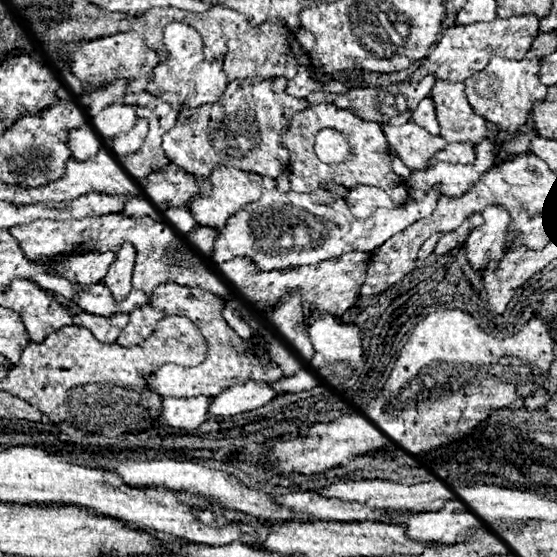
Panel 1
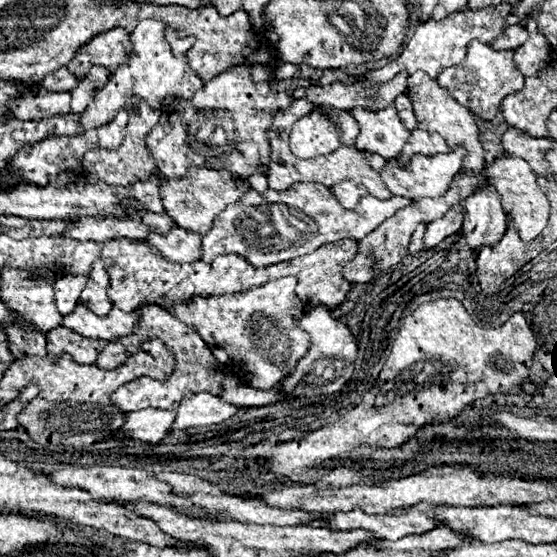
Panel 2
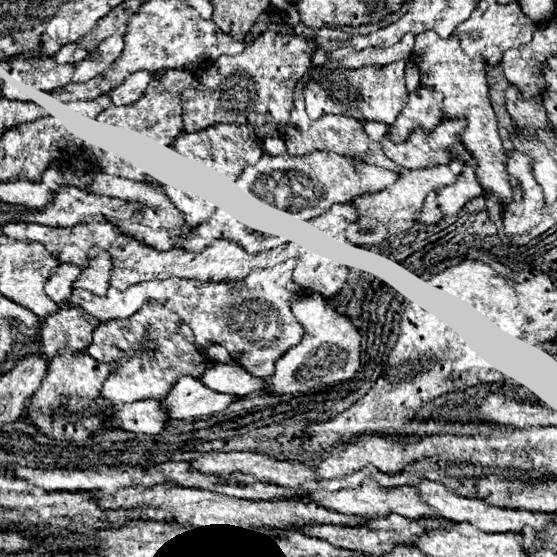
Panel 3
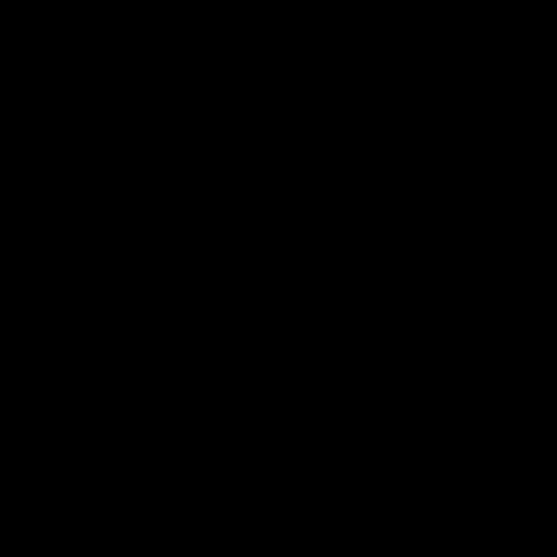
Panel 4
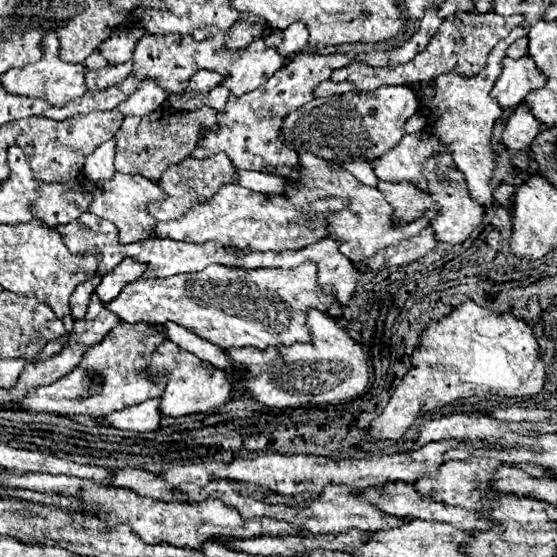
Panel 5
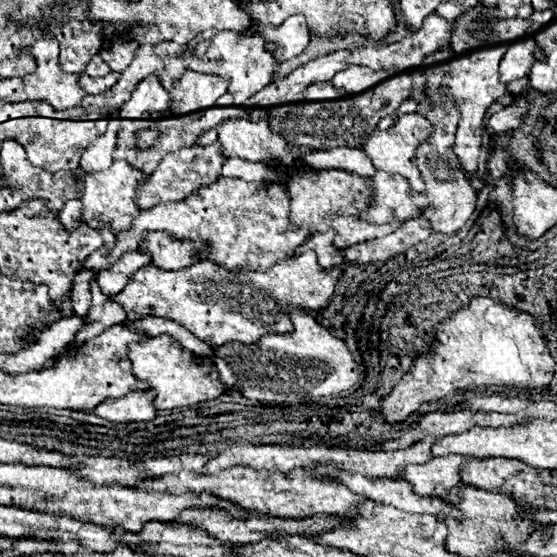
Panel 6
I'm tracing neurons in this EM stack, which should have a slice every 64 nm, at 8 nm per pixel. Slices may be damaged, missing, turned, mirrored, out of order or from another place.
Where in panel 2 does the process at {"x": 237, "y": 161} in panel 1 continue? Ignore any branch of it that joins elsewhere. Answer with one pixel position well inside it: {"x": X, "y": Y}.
{"x": 227, "y": 126}

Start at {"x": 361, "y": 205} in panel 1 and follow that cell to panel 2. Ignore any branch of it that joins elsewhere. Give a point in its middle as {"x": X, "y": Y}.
{"x": 348, "y": 194}

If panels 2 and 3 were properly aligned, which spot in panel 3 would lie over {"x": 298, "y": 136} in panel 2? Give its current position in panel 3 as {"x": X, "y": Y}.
{"x": 314, "y": 101}

